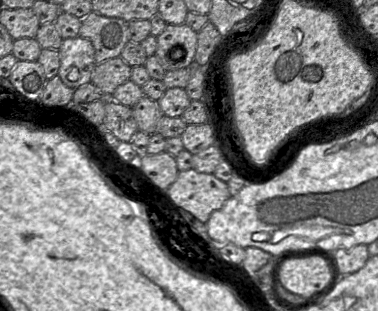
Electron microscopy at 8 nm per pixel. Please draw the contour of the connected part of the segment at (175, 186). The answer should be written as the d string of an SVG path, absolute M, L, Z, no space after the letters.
M194 168L179 171L167 191L179 209L186 210L203 223L207 223L211 214L230 197L227 182L213 173L202 173Z

